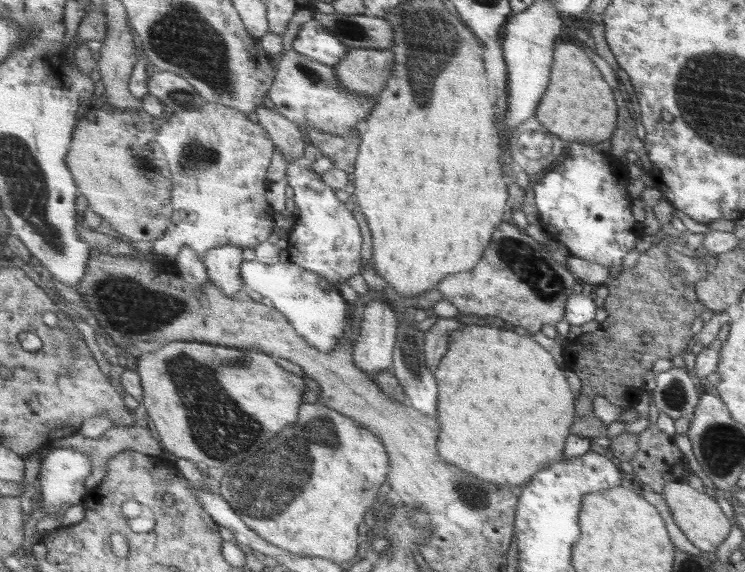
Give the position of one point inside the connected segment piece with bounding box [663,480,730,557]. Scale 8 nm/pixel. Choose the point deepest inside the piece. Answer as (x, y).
(699, 516)

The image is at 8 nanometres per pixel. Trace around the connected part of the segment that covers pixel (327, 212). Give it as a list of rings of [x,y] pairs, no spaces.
[[[300,159],[290,160],[290,168],[288,171],[286,169],[285,174],[288,184],[294,190],[293,200],[299,213],[294,227],[287,235],[289,261],[298,264],[304,270],[318,274],[330,284],[346,282],[350,276],[360,271],[360,226],[352,216],[353,211],[334,196],[334,189],[318,178],[316,172],[302,170],[298,161]]]

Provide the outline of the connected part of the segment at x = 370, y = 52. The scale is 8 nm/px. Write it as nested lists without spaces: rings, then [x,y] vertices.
[[[349,49],[347,56],[334,66],[336,79],[350,91],[362,97],[380,98],[395,66],[395,51],[392,49]]]

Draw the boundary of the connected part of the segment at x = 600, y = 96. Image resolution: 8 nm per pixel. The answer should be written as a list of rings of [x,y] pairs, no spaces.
[[[564,41],[556,47],[555,66],[552,66],[551,69],[550,86],[544,93],[543,100],[540,101],[536,118],[553,135],[570,143],[578,141],[589,145],[598,144],[608,140],[616,130],[616,126],[618,126],[618,105],[614,102],[614,94],[612,94],[610,86],[602,80],[594,62],[576,44]]]

